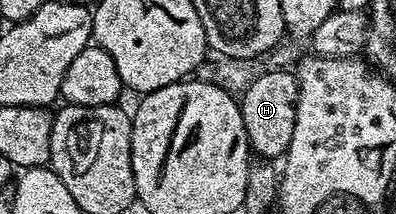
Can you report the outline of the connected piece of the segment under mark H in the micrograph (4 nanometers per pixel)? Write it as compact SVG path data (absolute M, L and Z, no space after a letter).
M290 70L263 72L245 88L240 96L240 107L244 118L244 130L248 134L250 151L255 157L274 162L285 157L292 142L292 130L296 122L296 98L298 82Z

